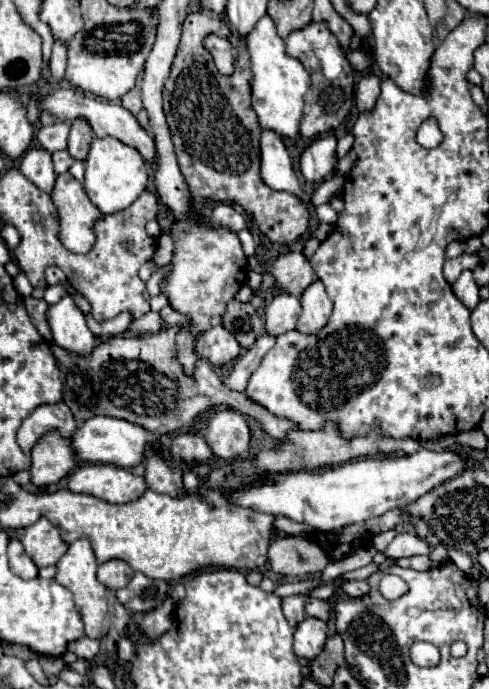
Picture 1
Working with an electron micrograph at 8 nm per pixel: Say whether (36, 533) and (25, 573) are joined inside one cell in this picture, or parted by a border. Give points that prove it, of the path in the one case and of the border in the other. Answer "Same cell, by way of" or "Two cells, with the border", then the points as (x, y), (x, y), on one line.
Two cells, with the border (12, 537), (14, 539), (19, 540), (19, 542), (23, 544), (26, 555), (29, 556), (31, 560), (33, 560), (33, 562), (38, 566), (38, 569)

